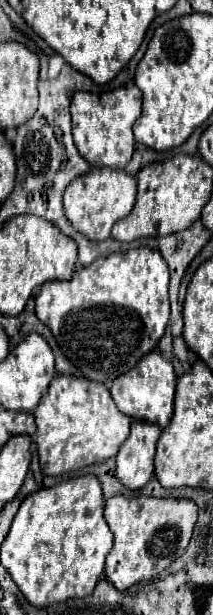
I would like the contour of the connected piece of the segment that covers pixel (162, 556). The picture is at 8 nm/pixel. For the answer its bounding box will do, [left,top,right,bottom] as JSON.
[105,495,197,591]

